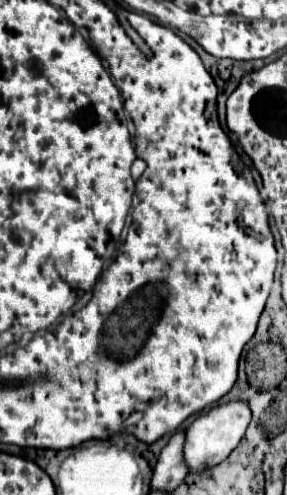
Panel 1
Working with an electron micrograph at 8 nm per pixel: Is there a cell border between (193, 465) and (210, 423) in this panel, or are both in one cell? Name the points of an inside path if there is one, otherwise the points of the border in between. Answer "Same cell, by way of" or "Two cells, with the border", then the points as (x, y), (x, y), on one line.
Same cell, by way of (201, 442)

